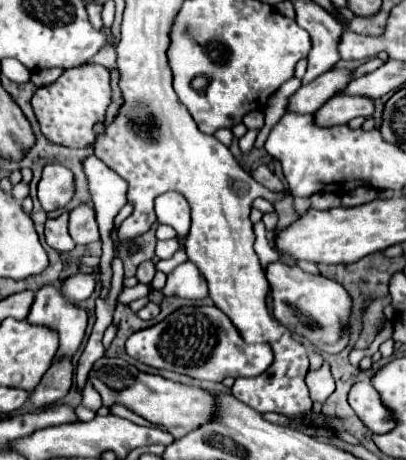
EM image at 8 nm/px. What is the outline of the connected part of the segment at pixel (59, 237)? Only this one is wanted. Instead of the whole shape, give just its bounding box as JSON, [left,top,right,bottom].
[46,213,76,253]

